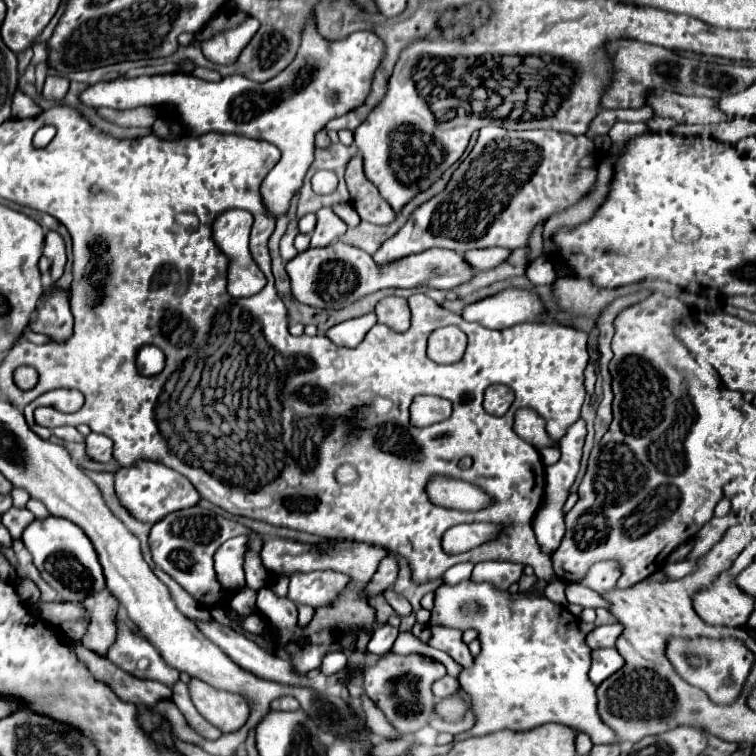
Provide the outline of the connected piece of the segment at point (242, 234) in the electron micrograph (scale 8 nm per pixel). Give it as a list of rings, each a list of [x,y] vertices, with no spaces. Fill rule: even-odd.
[[[228,209],[228,211],[220,213],[214,223],[216,223],[216,245],[222,251],[226,251],[226,255],[230,257],[228,293],[234,297],[250,297],[250,295],[258,293],[266,285],[266,277],[254,263],[250,249],[248,249],[248,233],[250,233],[250,225],[252,225],[252,215],[248,215],[248,211],[242,209]]]

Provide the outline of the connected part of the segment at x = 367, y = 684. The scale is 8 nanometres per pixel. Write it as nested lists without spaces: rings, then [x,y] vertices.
[[[394,655],[378,659],[368,667],[364,675],[364,691],[376,703],[376,707],[386,715],[390,725],[402,735],[414,735],[414,731],[428,725],[434,715],[436,697],[432,693],[432,683],[446,675],[446,667],[440,661],[434,661],[424,655]]]

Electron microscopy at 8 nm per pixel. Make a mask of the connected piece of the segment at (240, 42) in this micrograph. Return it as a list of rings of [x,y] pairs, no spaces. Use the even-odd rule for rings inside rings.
[[[248,17],[238,27],[228,29],[222,35],[216,35],[214,39],[202,43],[202,51],[204,51],[206,59],[210,59],[212,63],[232,65],[238,61],[240,53],[244,51],[244,47],[250,43],[250,39],[256,35],[258,29],[260,29],[258,19]]]

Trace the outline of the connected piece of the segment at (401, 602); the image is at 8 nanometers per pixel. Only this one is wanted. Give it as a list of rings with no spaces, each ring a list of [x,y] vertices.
[[[386,589],[382,595],[384,595],[384,599],[392,605],[392,609],[394,609],[398,615],[410,615],[410,613],[412,613],[410,603],[408,603],[402,595],[398,595],[394,589]]]

